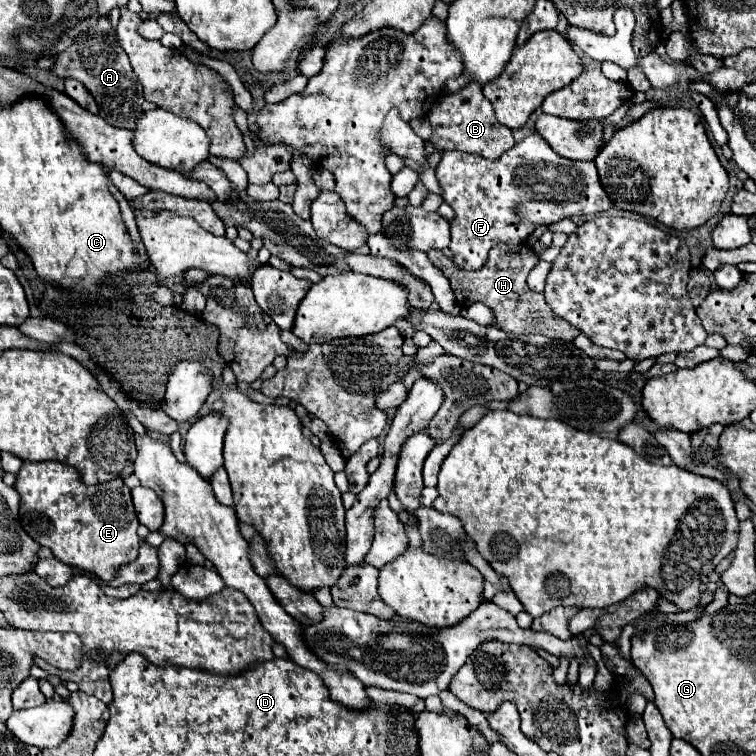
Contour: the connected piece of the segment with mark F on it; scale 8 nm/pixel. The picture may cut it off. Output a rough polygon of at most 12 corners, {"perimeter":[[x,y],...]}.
{"perimeter":[[537,131],[497,159],[445,151],[435,173],[453,263],[613,207],[595,163]]}

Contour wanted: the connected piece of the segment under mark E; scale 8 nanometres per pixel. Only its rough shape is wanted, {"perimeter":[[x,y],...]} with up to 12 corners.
{"perimeter":[[23,463],[23,529],[113,581],[137,559],[131,493],[65,463]]}

